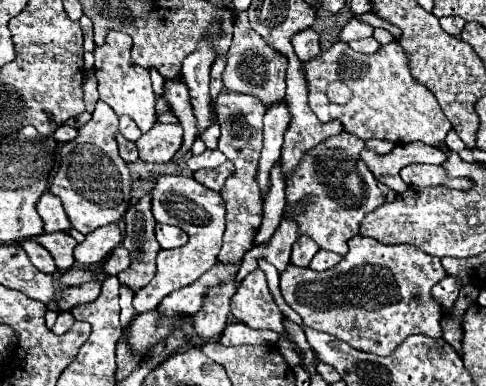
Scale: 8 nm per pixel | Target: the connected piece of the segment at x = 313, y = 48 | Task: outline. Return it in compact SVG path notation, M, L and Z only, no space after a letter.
M304 29L304 31L296 33L292 37L292 47L294 47L294 51L302 63L310 61L312 57L318 57L320 55L318 33L314 29Z

